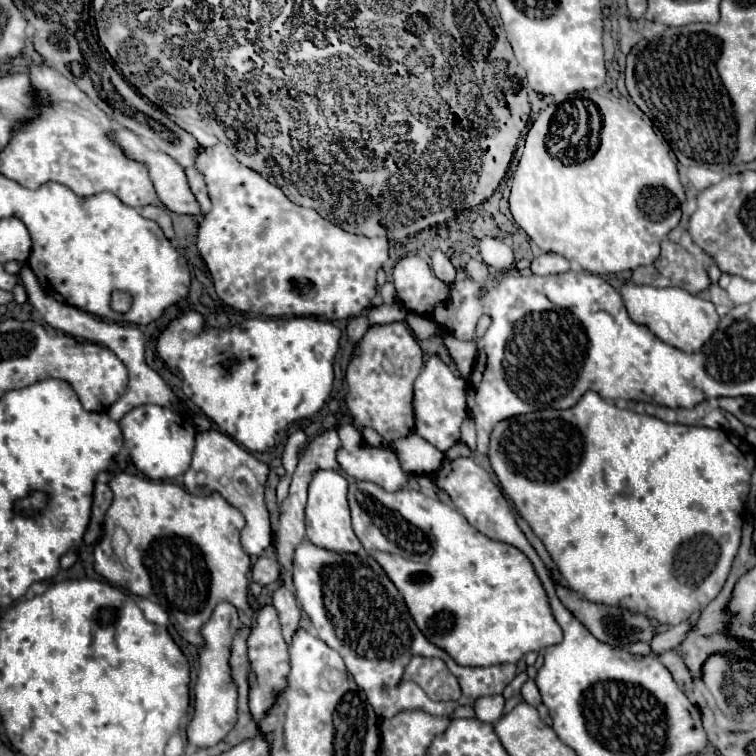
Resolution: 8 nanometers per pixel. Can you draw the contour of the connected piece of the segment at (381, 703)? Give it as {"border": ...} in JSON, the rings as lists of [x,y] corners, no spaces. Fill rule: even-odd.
{"border":[[[305,538],[295,548],[291,570],[297,602],[311,618],[319,638],[341,654],[347,670],[365,690],[367,700],[379,718],[391,718],[405,708],[421,708],[433,716],[451,716],[459,704],[473,704],[479,696],[501,694],[517,674],[515,664],[487,668],[459,666],[443,648],[427,642],[423,632],[415,626],[401,592],[389,580],[379,562],[371,554],[365,554],[365,550],[363,554],[339,554],[323,550]],[[413,654],[443,658],[461,684],[461,700],[433,702],[419,684],[401,682],[403,668]]]}

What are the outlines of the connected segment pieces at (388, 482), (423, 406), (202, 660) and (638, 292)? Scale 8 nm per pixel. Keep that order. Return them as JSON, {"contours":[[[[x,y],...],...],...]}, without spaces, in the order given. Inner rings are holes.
{"contours":[[[[351,424],[339,428],[339,438],[341,448],[337,462],[351,478],[373,482],[389,492],[405,486],[405,472],[401,470],[393,450],[387,446],[367,446],[361,432]]],[[[431,356],[421,368],[419,378],[415,380],[415,400],[413,400],[417,420],[415,432],[441,452],[447,452],[455,442],[459,442],[459,426],[467,416],[465,388],[467,382],[455,376],[439,356]]],[[[221,602],[211,620],[203,626],[203,636],[205,636],[205,646],[199,652],[199,678],[195,684],[195,714],[191,724],[187,726],[187,742],[193,748],[211,748],[217,742],[221,742],[229,730],[237,722],[237,684],[231,674],[229,666],[229,656],[231,656],[231,642],[237,632],[237,608]]],[[[629,282],[623,284],[619,292],[633,322],[645,324],[657,338],[683,352],[697,352],[717,328],[719,316],[715,312],[715,306],[707,300],[689,294],[683,288],[653,288]]]]}

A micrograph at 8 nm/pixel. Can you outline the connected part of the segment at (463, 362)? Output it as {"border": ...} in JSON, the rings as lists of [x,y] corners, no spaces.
{"border":[[[445,334],[443,340],[445,340],[445,346],[447,346],[449,354],[453,356],[461,376],[467,380],[471,376],[473,364],[475,364],[475,352],[477,352],[475,342],[461,342],[453,334]]]}

